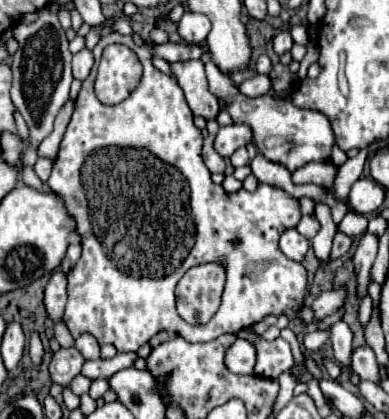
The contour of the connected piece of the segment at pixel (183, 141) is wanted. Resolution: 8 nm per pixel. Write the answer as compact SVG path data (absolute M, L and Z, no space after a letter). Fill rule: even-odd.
M104 35L94 47L94 57L100 57L108 43L128 45L140 57L144 77L126 101L112 107L98 101L94 93L94 77L88 77L82 83L74 115L66 127L48 179L50 189L66 201L70 215L76 219L76 231L82 237L82 257L66 275L68 303L62 321L72 337L76 339L82 333L90 333L98 345L110 343L118 353L126 353L138 351L158 331L176 333L190 343L206 343L224 333L238 333L240 329L252 327L266 315L296 317L306 295L306 269L280 251L278 239L302 219L298 199L284 189L266 183L258 183L256 191L240 189L236 193L226 193L220 185L214 185L200 155L200 129L194 125L194 115L176 79L160 73L152 65L154 53L148 43L136 45L132 35ZM210 261L220 261L228 273L222 303L206 325L190 325L176 311L174 289L178 279L190 267Z

